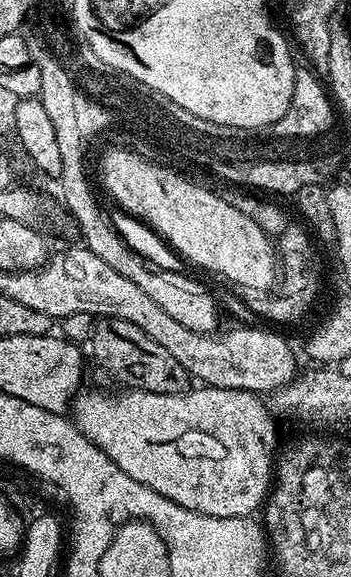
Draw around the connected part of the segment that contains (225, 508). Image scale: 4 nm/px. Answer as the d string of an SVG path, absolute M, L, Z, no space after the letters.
M204 385L194 386L179 395L125 389L114 399L101 391L87 391L78 394L75 399L77 427L99 449L103 449L103 453L107 453L111 461L123 469L123 473L147 485L147 489L175 501L175 505L183 505L183 509L211 517L243 519L262 510L269 497L269 488L273 486L279 446L278 420L270 404L261 400L264 398L260 394Z

